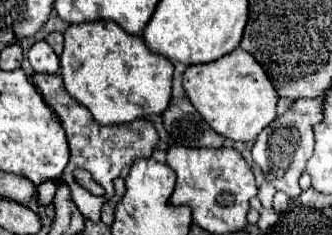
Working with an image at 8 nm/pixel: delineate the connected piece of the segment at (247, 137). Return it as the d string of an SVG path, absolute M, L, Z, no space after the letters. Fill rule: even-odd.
M234 49L214 63L190 65L182 75L182 87L204 121L216 133L232 141L254 141L260 131L276 119L278 95L262 65L242 49Z

